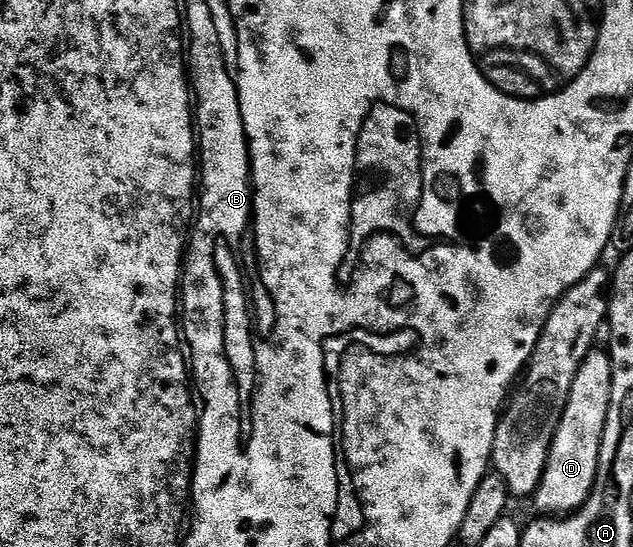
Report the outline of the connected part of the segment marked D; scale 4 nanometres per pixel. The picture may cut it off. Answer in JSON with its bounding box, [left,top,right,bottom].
[534,350,612,514]

